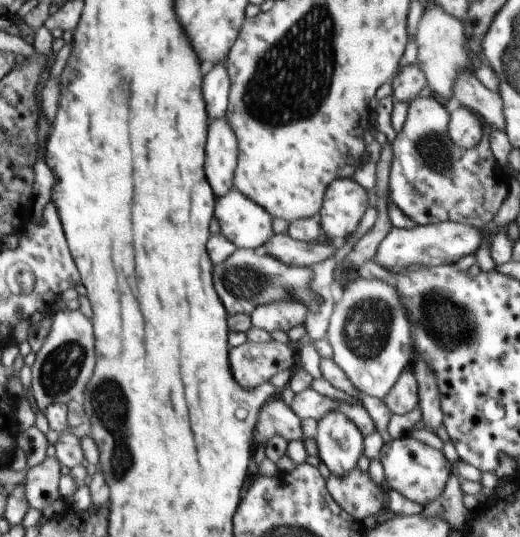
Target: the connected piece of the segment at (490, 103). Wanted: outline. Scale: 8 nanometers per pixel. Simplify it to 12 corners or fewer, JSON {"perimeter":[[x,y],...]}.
{"perimeter":[[471,70],[459,71],[452,97],[492,131],[504,132],[503,102]]}

